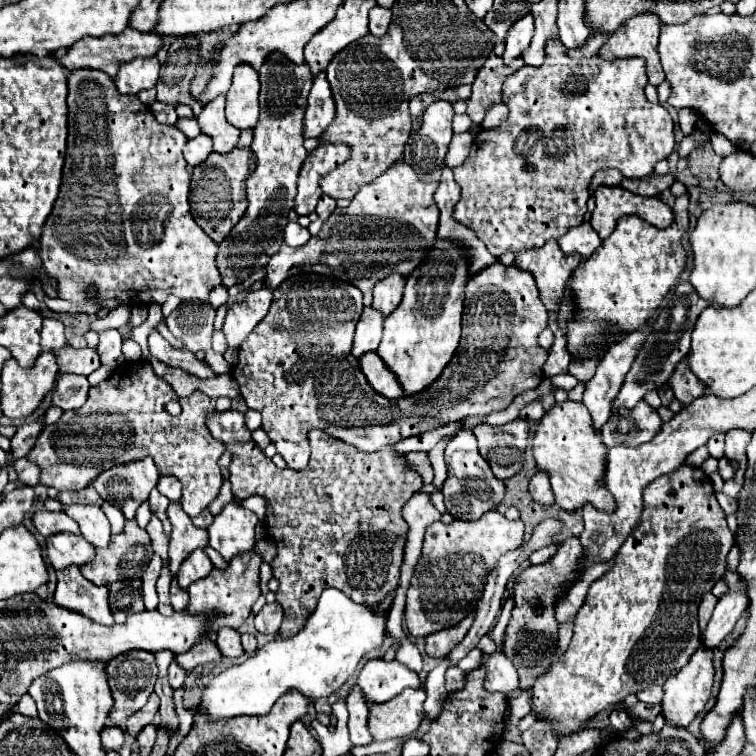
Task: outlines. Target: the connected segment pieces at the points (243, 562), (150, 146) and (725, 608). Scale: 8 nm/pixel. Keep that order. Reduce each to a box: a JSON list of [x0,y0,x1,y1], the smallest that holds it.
[[186,548,262,640],[40,68,222,306],[702,570,748,646]]

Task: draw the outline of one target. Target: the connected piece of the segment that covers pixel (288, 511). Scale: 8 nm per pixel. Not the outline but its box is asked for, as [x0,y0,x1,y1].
[206,410,424,638]

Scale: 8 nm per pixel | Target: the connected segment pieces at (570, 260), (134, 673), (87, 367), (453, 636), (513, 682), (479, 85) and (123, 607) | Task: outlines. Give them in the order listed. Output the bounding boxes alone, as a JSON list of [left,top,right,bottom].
[[516,240,582,344],[108,650,158,722],[54,346,100,376],[426,610,476,658],[482,652,518,694],[466,44,524,124],[110,580,144,612]]

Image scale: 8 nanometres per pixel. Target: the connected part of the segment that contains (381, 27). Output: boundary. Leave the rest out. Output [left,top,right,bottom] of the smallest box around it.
[370,6,392,36]

